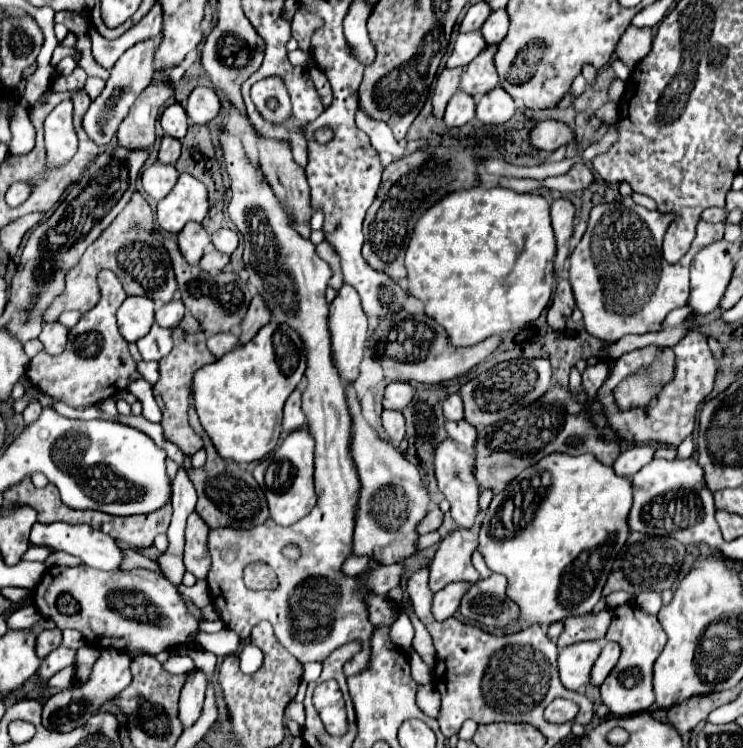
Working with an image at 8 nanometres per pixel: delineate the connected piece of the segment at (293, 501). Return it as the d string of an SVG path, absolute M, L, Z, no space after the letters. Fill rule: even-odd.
M302 428L294 434L288 434L286 440L254 468L256 482L264 488L270 518L278 526L290 526L296 520L304 518L316 504L314 494L314 440L308 434L308 428Z

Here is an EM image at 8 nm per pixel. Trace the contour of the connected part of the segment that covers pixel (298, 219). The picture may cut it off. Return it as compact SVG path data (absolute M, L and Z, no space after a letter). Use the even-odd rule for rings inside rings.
M256 136L256 142L258 142L258 152L260 152L260 166L262 166L262 172L268 180L268 184L270 184L270 188L274 190L282 208L286 208L284 212L290 216L290 220L294 224L294 230L298 234L302 234L302 238L310 238L310 216L312 216L310 186L306 182L304 170L292 160L290 146L286 146L284 142L272 142L272 140L258 138L258 136Z

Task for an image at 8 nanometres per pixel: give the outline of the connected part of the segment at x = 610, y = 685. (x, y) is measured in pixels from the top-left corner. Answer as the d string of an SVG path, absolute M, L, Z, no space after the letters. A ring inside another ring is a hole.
M620 606L614 610L614 622L608 628L606 638L622 646L622 656L600 686L602 704L608 706L614 716L630 716L642 710L650 710L650 706L654 704L652 666L654 660L660 656L662 648L666 646L666 634L658 618L632 606Z

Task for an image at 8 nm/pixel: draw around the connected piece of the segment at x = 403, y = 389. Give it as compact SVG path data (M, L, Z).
M390 382L384 390L384 408L404 410L414 398L414 388L408 382Z

